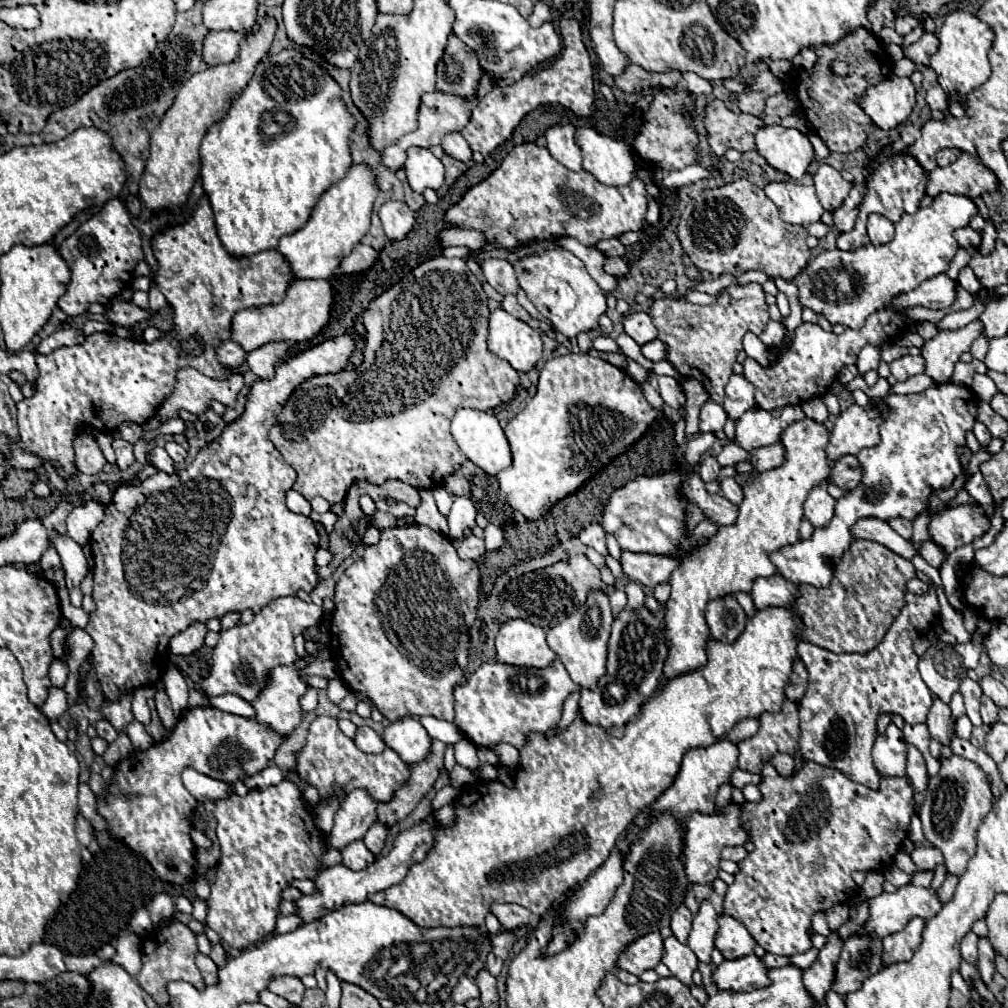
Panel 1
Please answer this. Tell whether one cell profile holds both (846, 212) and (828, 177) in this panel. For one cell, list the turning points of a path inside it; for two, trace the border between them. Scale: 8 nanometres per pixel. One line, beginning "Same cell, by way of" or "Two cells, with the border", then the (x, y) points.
Two cells, with the border (833, 214), (843, 204), (843, 201), (847, 198), (847, 195), (849, 195), (853, 185)

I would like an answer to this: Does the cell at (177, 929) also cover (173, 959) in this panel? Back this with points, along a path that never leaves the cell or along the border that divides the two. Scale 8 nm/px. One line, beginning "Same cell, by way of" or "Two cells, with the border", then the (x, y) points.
Same cell, by way of (178, 944)

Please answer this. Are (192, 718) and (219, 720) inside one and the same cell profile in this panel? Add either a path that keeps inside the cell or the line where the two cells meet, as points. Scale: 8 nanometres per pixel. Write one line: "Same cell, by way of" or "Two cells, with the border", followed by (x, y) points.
Same cell, by way of (211, 734), (217, 729)

